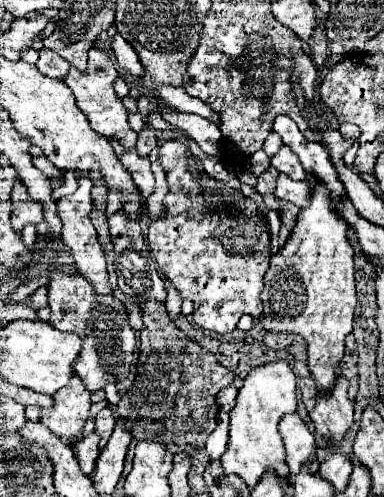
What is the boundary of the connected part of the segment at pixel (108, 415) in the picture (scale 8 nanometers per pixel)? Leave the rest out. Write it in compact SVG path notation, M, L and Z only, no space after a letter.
M104 407L96 419L94 419L94 431L100 435L100 447L104 447L112 435L112 429L114 429L114 415L110 411L110 407Z

